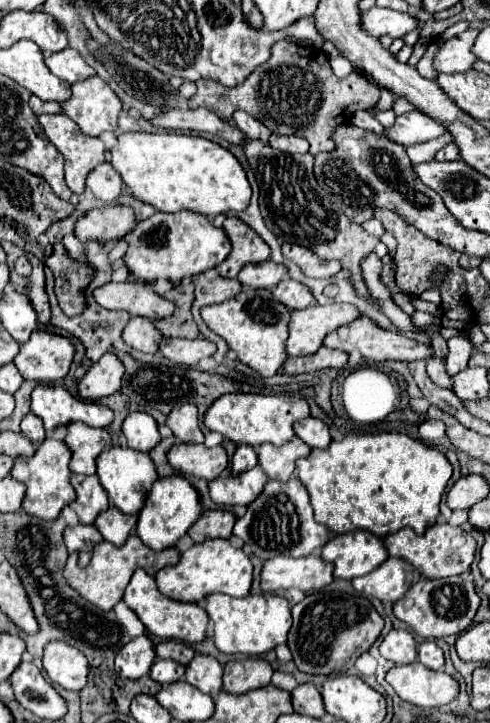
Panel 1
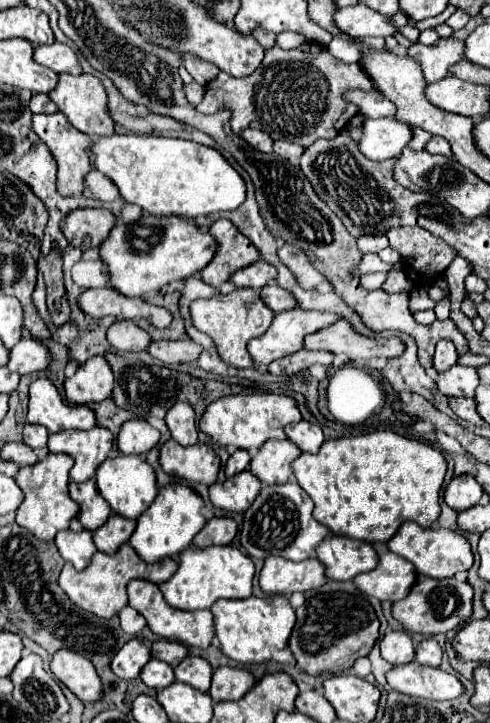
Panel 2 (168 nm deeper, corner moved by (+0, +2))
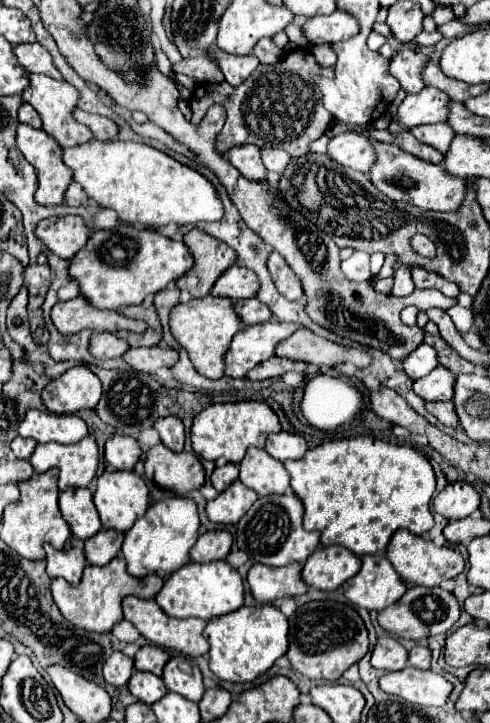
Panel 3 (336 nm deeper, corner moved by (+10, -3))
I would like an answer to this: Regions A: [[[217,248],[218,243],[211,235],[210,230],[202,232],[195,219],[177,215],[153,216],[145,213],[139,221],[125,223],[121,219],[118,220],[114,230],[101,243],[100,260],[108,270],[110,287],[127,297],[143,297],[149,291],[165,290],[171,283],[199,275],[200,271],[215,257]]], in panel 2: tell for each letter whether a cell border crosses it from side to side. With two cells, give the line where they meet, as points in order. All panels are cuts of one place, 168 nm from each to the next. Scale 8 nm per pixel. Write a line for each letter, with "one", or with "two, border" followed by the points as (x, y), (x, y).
A: one

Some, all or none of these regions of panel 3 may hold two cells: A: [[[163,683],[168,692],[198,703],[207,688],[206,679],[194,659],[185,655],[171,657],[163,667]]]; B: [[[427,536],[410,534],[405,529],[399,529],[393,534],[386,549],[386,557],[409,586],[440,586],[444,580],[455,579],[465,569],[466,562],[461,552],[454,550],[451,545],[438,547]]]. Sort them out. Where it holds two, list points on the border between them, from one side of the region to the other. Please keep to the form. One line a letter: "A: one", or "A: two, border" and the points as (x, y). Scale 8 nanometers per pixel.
A: one
B: one

